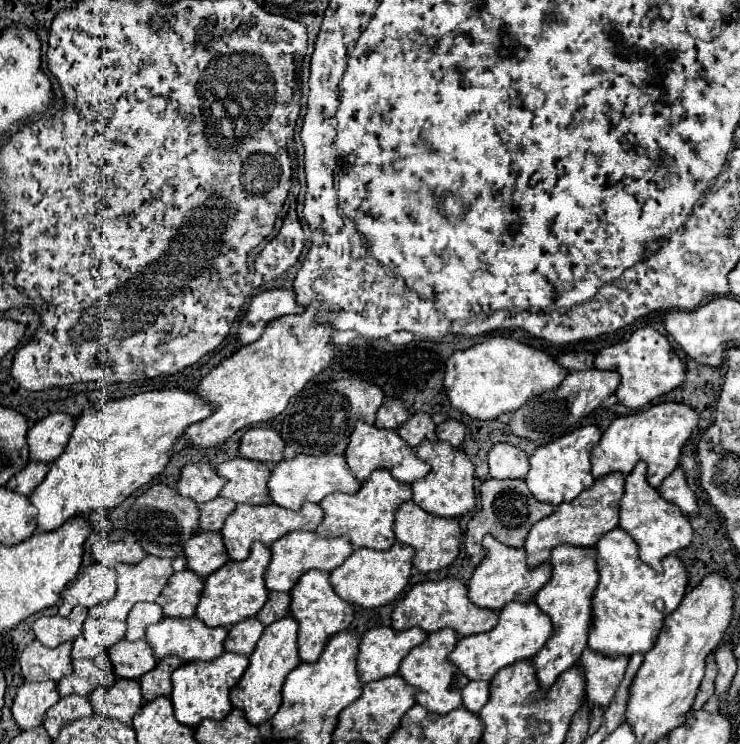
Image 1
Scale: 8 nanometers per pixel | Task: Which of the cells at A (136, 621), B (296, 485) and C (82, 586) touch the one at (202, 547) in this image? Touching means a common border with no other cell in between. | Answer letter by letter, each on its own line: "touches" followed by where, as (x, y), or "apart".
A: apart
B: apart
C: apart

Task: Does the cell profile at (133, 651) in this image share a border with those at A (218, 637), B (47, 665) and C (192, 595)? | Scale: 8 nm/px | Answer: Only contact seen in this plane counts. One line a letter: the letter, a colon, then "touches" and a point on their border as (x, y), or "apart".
A: touches (151, 649)
B: apart
C: apart

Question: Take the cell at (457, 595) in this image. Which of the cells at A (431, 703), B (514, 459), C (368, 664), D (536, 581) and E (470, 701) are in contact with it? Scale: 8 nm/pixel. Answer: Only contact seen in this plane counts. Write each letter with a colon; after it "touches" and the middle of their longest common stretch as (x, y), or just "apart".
A: touches (445, 628)
B: apart
C: touches (409, 628)
D: touches (475, 604)
E: apart

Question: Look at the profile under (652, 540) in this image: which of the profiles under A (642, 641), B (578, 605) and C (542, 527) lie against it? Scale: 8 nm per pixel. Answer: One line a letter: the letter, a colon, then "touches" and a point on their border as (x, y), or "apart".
A: touches (637, 547)
B: apart
C: touches (619, 500)

